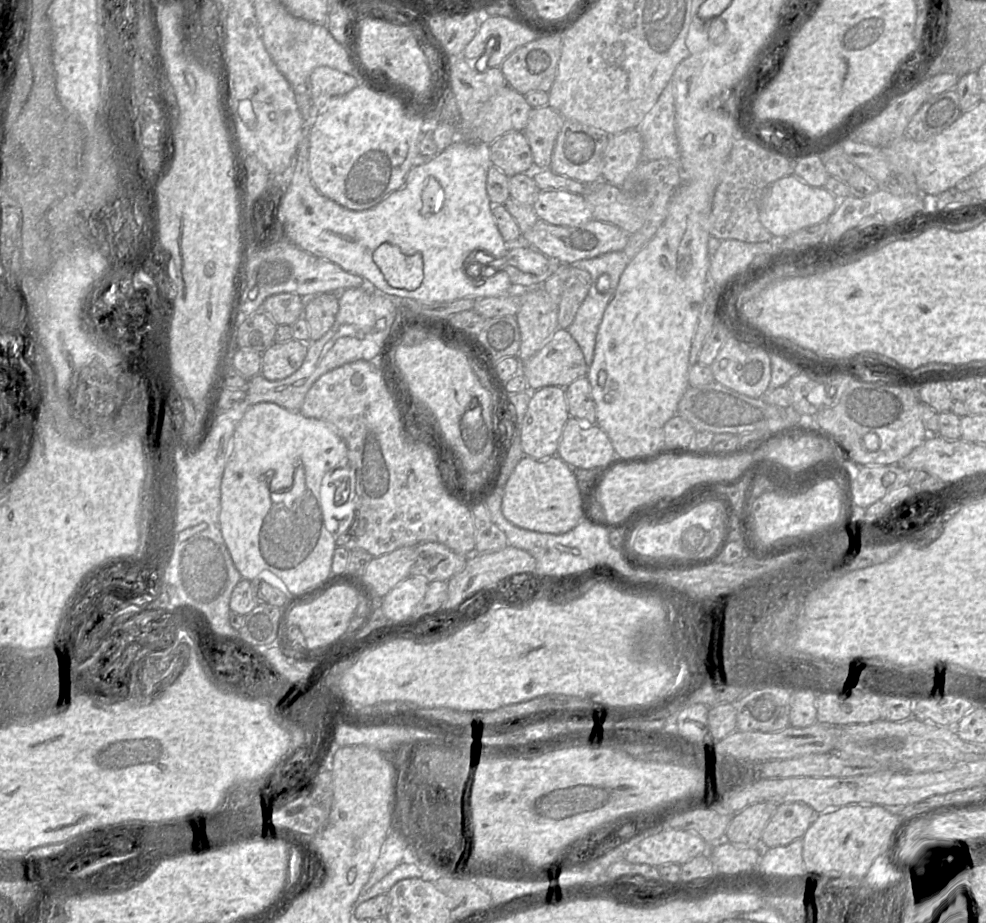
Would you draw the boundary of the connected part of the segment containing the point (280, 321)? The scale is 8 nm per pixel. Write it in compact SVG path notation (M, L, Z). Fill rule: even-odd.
M279 293L263 302L262 311L267 313L277 325L291 326L303 316L306 300L295 293Z

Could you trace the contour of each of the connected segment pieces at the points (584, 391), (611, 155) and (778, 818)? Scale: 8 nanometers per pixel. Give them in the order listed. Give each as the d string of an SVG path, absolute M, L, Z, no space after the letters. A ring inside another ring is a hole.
M586 376L570 383L565 388L565 397L570 417L586 419L590 424L596 424L595 404Z
M637 129L609 135L602 159L602 180L620 187L642 160L643 142Z
M786 803L777 807L761 835L761 855L763 849L786 846L796 839L801 839L814 822L816 813L804 803Z

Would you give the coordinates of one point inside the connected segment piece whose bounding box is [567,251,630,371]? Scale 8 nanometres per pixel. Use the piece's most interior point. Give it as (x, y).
(605, 270)

